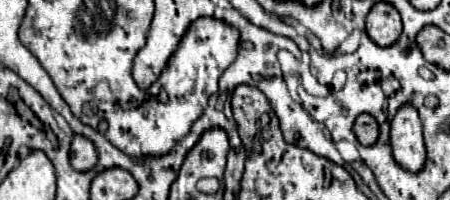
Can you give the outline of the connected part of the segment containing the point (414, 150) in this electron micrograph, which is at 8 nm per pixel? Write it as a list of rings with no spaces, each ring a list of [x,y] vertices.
[[[403,105],[391,121],[391,145],[395,161],[407,171],[421,171],[425,163],[425,143],[421,121],[411,105]]]

